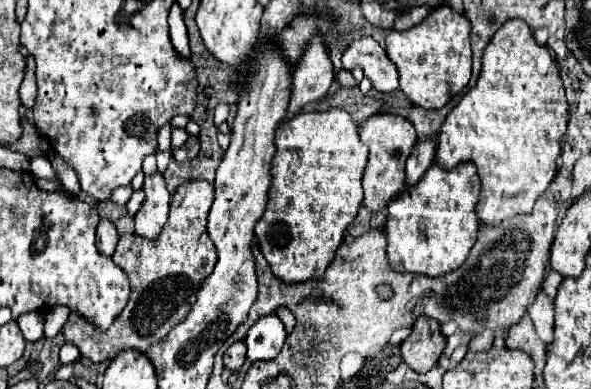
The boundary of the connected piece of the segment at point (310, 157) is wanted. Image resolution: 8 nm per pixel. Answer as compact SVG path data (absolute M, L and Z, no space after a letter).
M339 107L313 113L297 113L289 121L283 121L277 129L275 145L277 153L271 161L269 201L263 217L255 225L259 249L265 255L271 273L283 283L321 279L363 201L361 175L365 171L367 147L361 143L357 125L353 123L351 115Z

